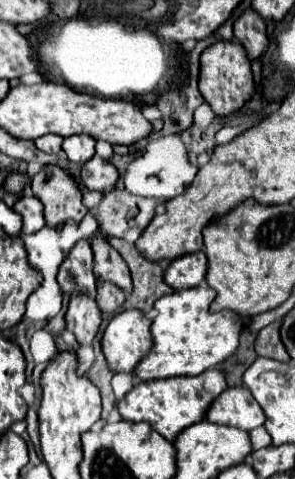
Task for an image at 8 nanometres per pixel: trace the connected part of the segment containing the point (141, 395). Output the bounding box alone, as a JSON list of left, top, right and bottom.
[117,369,227,441]

